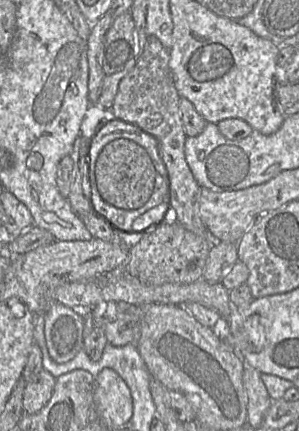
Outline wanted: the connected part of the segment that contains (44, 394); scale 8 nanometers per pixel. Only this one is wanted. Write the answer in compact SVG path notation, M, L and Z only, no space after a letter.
M45 369L26 384L23 394L23 413L35 414L39 412L50 400L56 378Z

